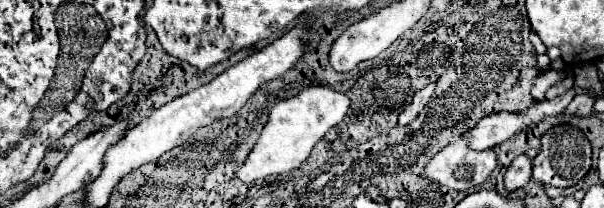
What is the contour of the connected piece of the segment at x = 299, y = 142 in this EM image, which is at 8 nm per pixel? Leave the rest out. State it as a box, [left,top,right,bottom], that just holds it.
[235,86,349,182]

